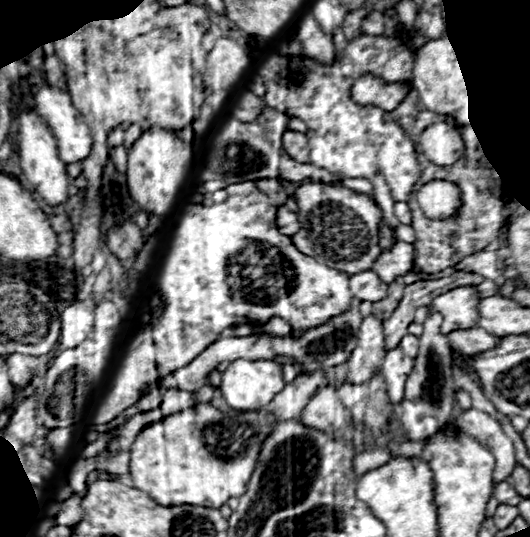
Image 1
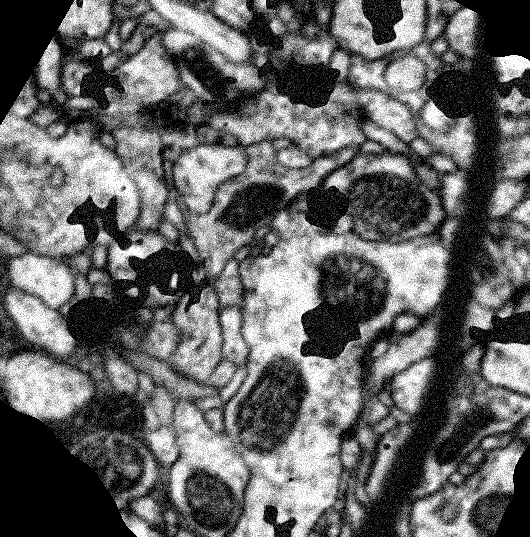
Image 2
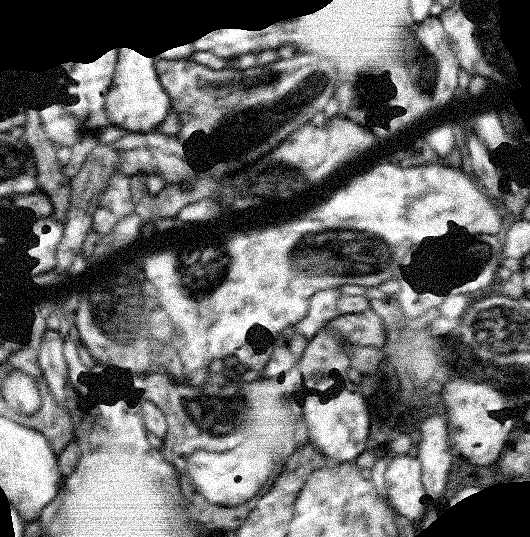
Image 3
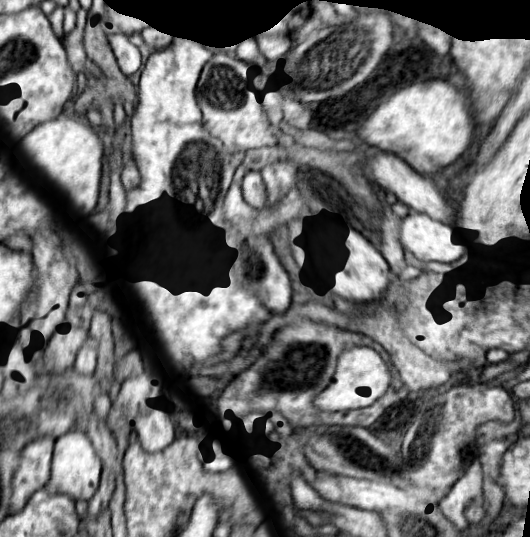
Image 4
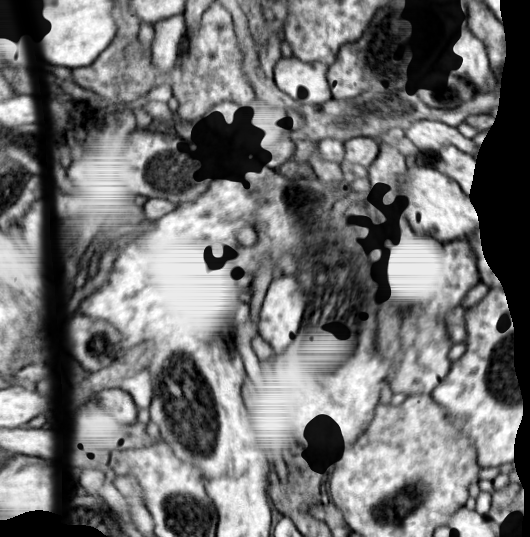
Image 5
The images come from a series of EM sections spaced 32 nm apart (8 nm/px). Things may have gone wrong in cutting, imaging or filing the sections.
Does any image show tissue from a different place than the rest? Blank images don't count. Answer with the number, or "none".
none

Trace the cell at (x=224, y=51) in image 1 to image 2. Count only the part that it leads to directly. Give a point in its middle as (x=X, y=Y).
(x=139, y=149)

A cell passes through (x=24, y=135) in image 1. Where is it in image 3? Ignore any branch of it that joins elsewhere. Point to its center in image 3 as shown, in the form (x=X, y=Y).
(x=434, y=452)

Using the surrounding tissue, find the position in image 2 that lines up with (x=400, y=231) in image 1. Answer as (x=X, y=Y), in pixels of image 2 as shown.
(x=437, y=166)

